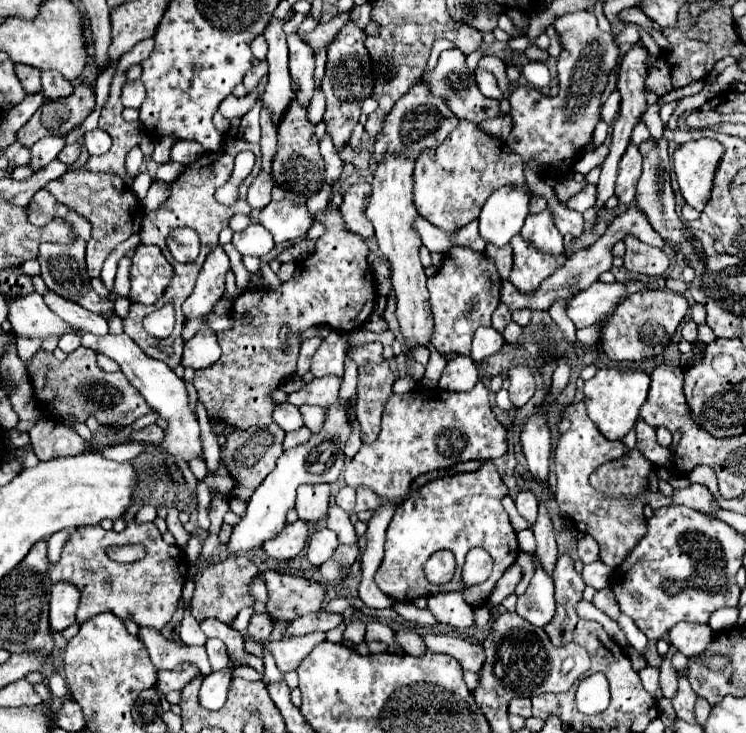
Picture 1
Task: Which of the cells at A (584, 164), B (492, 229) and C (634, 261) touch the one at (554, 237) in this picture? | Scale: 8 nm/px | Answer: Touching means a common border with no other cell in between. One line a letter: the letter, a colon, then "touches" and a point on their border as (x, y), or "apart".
A: apart
B: touches (523, 223)
C: apart

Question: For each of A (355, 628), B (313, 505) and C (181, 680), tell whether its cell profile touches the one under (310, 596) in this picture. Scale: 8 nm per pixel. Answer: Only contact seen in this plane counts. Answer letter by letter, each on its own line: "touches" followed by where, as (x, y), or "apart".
A: apart
B: apart
C: apart

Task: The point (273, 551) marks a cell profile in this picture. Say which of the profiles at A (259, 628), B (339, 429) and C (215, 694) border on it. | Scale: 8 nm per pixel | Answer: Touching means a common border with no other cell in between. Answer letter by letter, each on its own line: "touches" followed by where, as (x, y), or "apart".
A: apart
B: touches (273, 536)
C: apart

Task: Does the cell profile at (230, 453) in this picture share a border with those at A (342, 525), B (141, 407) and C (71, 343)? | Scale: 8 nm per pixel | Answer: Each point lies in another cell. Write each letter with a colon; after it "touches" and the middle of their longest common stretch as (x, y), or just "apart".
A: apart
B: apart
C: apart

